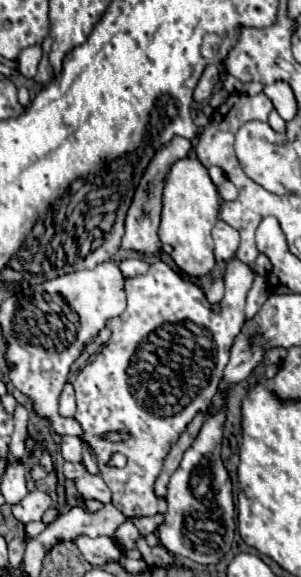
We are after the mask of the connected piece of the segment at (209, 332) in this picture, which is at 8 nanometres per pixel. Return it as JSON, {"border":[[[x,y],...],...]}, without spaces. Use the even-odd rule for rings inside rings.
{"border":[[[233,259],[233,263],[229,263],[225,271],[225,295],[217,305],[207,301],[203,289],[195,281],[185,279],[165,261],[155,261],[151,263],[145,275],[125,281],[127,309],[119,317],[107,321],[107,327],[111,329],[111,339],[95,355],[95,359],[89,361],[77,373],[73,381],[77,395],[75,419],[81,423],[85,431],[83,441],[89,443],[93,451],[97,451],[101,467],[99,477],[111,489],[113,505],[125,517],[165,513],[165,499],[155,497],[153,483],[161,473],[161,465],[169,449],[177,443],[177,439],[181,437],[185,427],[193,421],[193,417],[199,411],[203,411],[203,407],[211,405],[211,399],[217,393],[223,369],[229,363],[231,345],[245,323],[245,299],[253,279],[255,279],[253,269],[249,265],[243,265],[239,259]],[[111,431],[127,433],[129,439],[107,441],[105,435]],[[115,453],[123,453],[127,457],[129,463],[123,469],[109,465],[109,459]]]}

